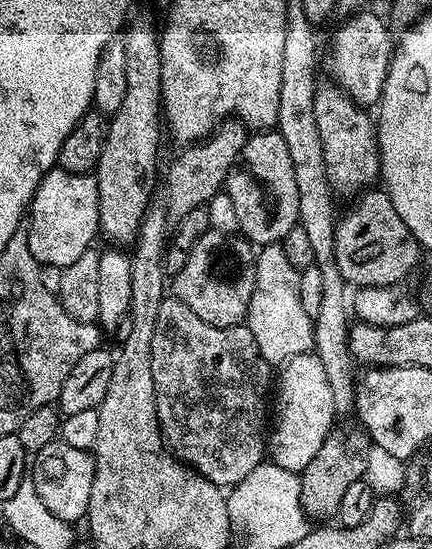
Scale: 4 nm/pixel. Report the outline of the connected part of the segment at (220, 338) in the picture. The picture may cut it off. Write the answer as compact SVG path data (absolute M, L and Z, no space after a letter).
M166 296L159 307L159 315L155 318L155 333L151 335L151 369L152 379L155 382L157 421L160 423L162 437L165 438L170 452L177 460L196 470L200 477L206 477L211 483L222 487L238 485L240 481L247 479L247 475L251 475L251 471L255 471L257 465L262 464L267 453L267 406L271 401L271 381L269 385L271 367L260 354L255 335L251 334L248 325L242 323L228 325L225 328L215 327L206 320L199 319L199 315L195 315L195 311L191 311L191 307L187 307L187 303L183 303L178 297Z

